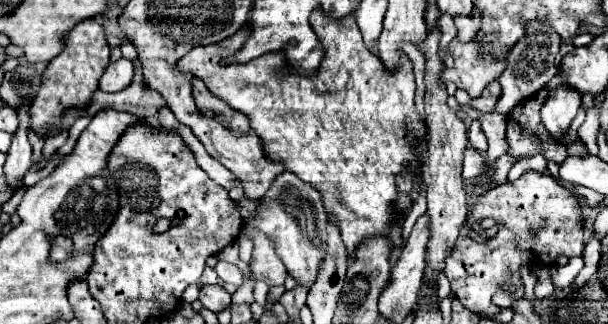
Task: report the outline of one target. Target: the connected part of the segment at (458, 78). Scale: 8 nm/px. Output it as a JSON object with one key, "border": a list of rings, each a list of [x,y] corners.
{"border":[[[454,38],[454,40],[448,44],[448,52],[454,56],[454,68],[446,68],[444,74],[442,74],[442,80],[444,80],[444,82],[454,82],[458,88],[464,88],[472,98],[480,96],[482,90],[484,90],[492,80],[496,80],[496,78],[500,76],[500,72],[506,68],[506,60],[508,60],[508,56],[506,56],[504,60],[494,60],[494,56],[486,56],[486,58],[484,58],[484,56],[480,54],[482,48],[486,48],[486,44],[478,44],[478,40],[470,40],[470,42],[464,42],[464,44],[462,44],[462,40]]]}

